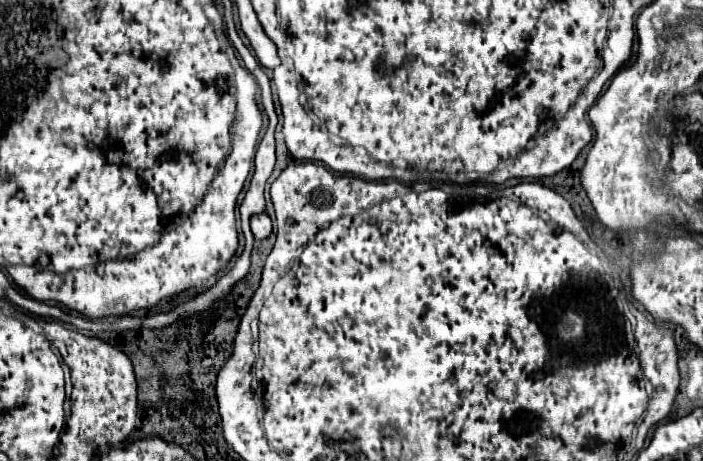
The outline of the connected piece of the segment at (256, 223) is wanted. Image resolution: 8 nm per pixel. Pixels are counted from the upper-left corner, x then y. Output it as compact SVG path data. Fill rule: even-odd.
M261 214L261 216L253 216L251 220L251 232L257 240L263 240L263 238L269 238L271 234L271 220L267 214Z

